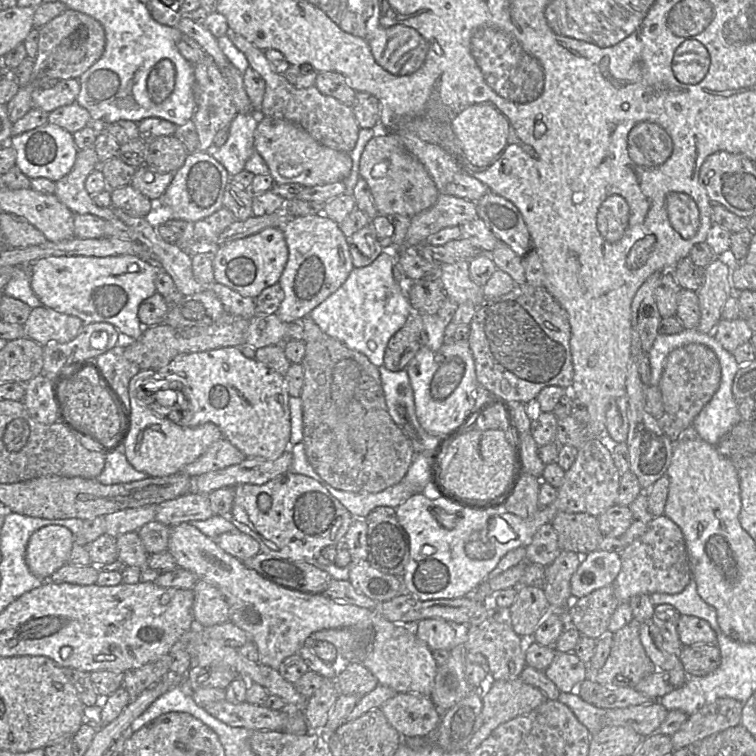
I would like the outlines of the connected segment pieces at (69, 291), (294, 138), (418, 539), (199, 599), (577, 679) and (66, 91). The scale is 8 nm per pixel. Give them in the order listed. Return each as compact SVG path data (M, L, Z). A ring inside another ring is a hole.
M49 256L30 264L31 288L43 304L57 312L80 318L84 323L104 322L112 324L120 333L137 339L144 325L138 318L140 304L156 293L155 278L160 267L153 261L144 261L138 256Z
M260 115L254 132L254 148L265 160L275 184L297 183L312 187L343 181L351 172L352 160L347 152L318 143L293 122Z
M416 493L404 503L395 508L399 523L405 529L410 539L410 557L402 575L403 589L406 593L422 600L435 599L456 599L470 595L483 581L487 580L488 575L497 567L500 560L510 551L518 547L528 546L539 527L546 523L551 523L557 515L558 510L553 503L540 509L529 518L521 518L505 510L505 508L489 508L485 510L471 509L457 505L440 496L430 498L423 493ZM439 511L446 514L455 515L455 526L446 528L441 522L442 515ZM480 539L486 543L490 540L493 546L493 556L489 559L472 559L465 552L465 545L470 540Z
M199 580L192 589L196 625L212 626L229 621L229 606L218 587L207 581Z
M573 652L557 653L551 665L544 671L560 692L576 693L579 685L589 678L587 664Z
M78 79L60 80L53 88L36 89L32 94L32 108L50 113L59 107L76 102L80 89Z

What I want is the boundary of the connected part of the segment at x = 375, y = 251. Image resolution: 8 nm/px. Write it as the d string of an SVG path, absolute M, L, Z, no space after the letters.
M372 223L347 237L354 267L370 265L383 251Z

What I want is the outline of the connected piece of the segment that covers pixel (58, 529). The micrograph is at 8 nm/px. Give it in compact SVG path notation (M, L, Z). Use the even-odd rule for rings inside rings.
M47 525L36 530L26 549L30 571L41 579L49 579L53 572L68 563L74 538L74 534L63 525Z

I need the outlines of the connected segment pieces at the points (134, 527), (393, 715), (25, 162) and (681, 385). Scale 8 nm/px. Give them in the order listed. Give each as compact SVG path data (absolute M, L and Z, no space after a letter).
M157 505L126 508L104 515L105 533L118 537L127 532L138 531L147 522L155 519Z
M397 693L380 710L403 738L433 735L442 718L430 697L414 693Z
M45 124L33 130L10 138L11 147L16 151L16 166L28 178L48 178L58 181L72 169L78 149L73 134L53 124Z
M692 343L674 349L658 383L665 413L672 415L681 424L691 426L701 409L711 400L719 388L721 366L715 352L709 347Z

